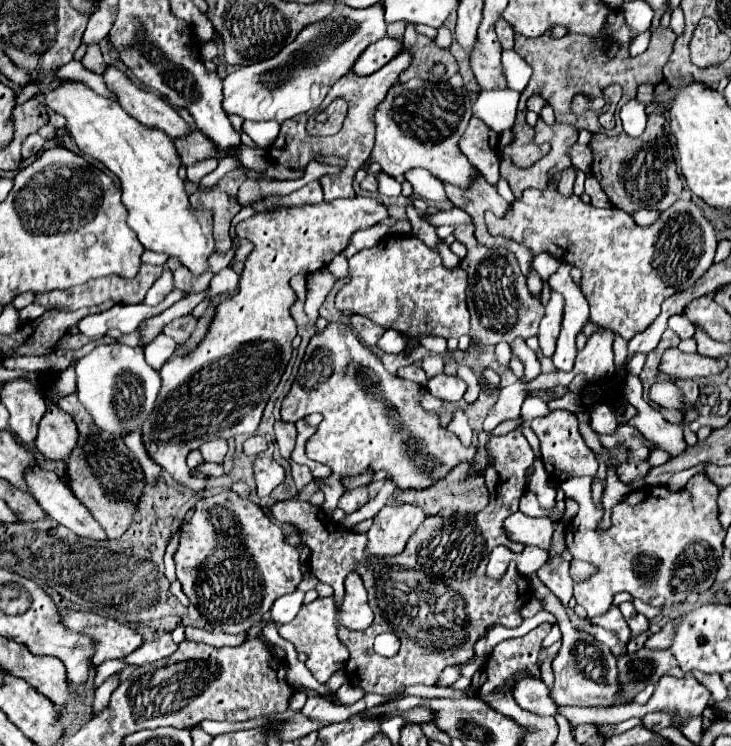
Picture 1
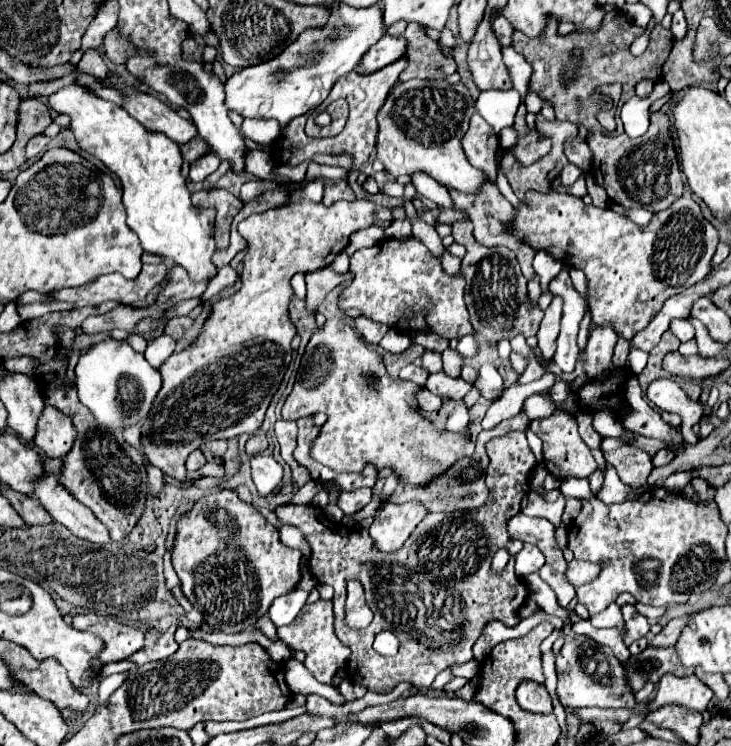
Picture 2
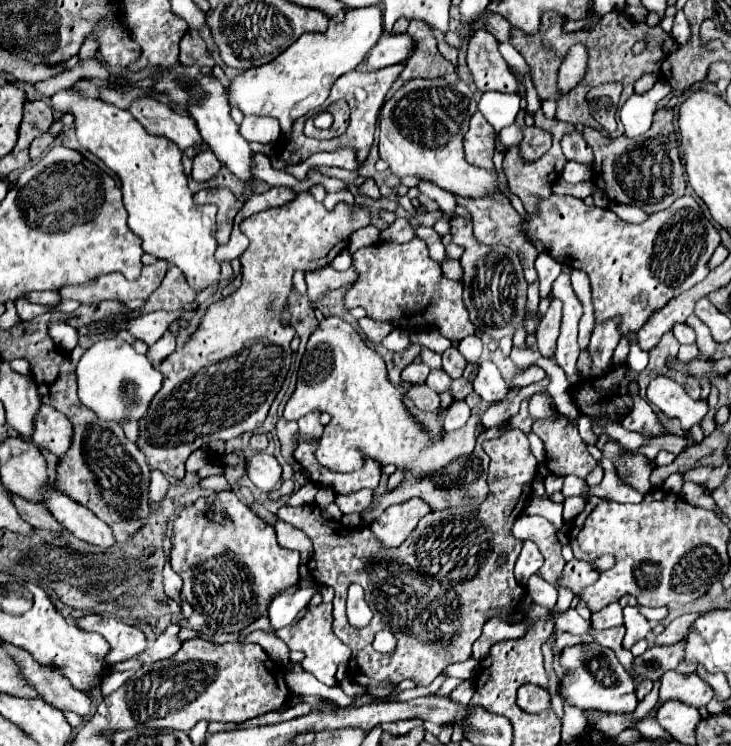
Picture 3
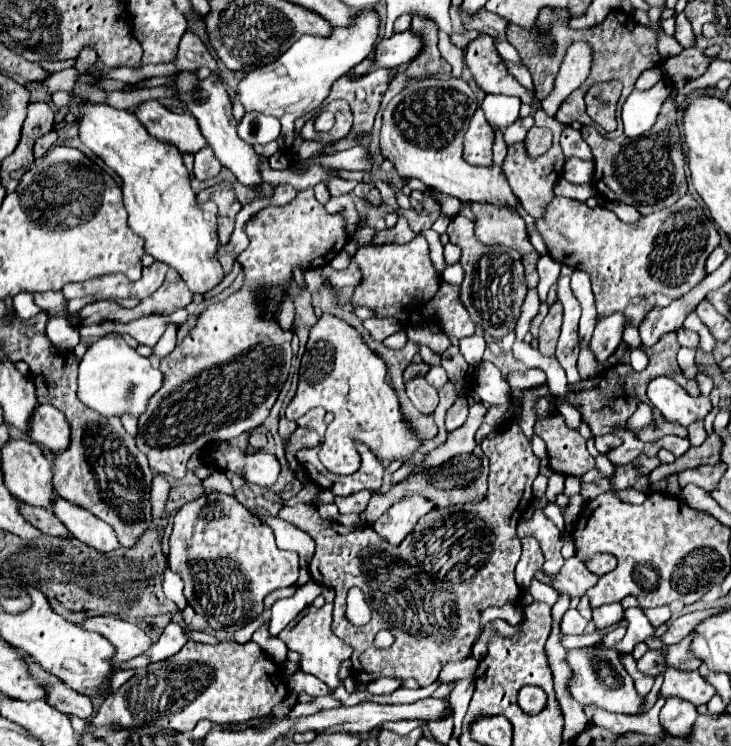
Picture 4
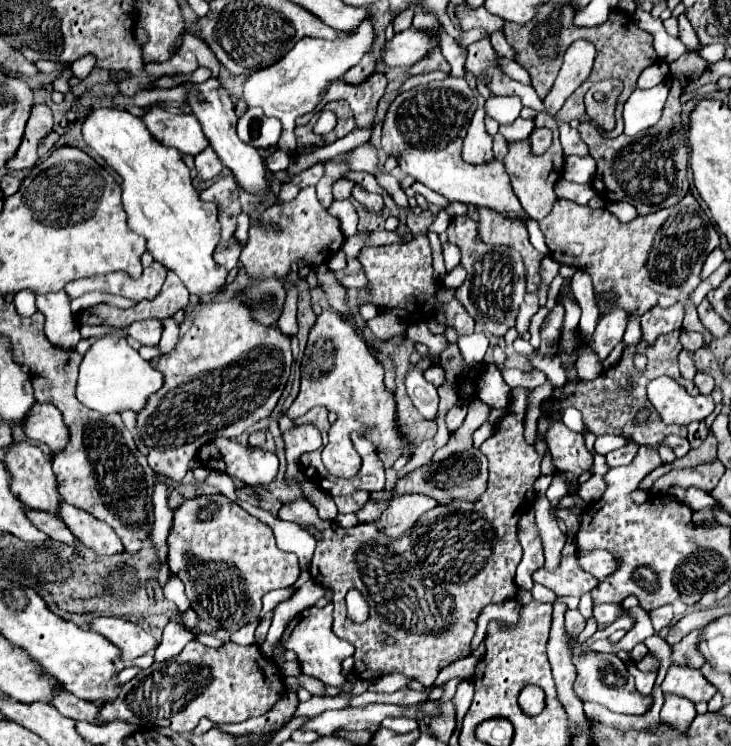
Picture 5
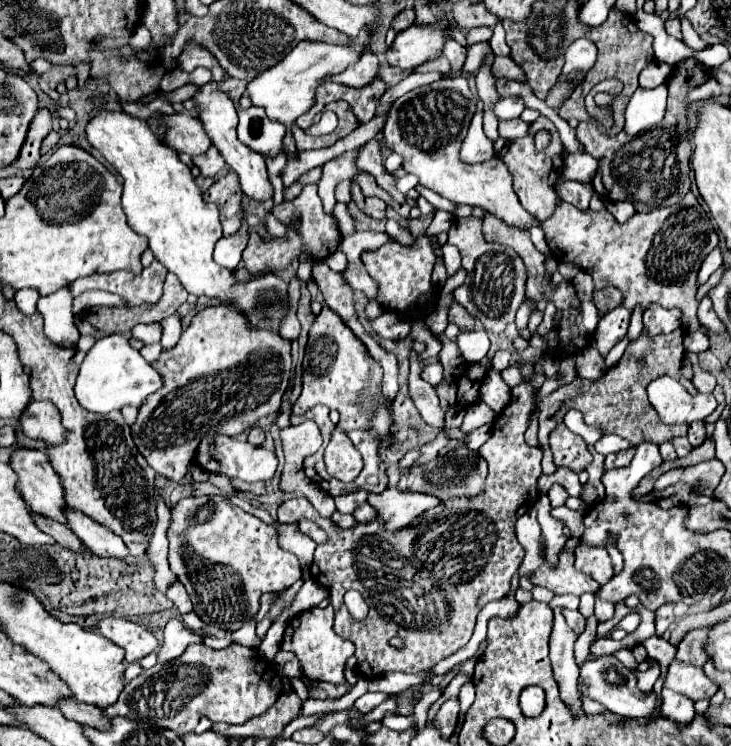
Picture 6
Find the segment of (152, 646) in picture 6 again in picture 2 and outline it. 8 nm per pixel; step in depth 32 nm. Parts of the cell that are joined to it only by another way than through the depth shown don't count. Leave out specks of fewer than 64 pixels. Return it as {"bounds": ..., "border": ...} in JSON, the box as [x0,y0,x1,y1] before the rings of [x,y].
{"bounds":[70,614,144,664],"border":[[[74,614],[70,616],[70,626],[82,632],[92,632],[104,642],[104,648],[98,654],[100,664],[112,660],[124,660],[144,646],[144,634],[138,632],[138,628],[118,624],[110,616]]]}

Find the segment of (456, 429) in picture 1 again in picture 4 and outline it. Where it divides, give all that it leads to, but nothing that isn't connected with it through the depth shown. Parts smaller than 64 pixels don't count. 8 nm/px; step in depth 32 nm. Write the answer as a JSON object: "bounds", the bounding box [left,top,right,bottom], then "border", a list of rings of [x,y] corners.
{"bounds":[446,398,468,430],"border":[[[458,398],[454,406],[446,412],[446,430],[456,430],[460,428],[468,418],[468,402],[464,398]]]}

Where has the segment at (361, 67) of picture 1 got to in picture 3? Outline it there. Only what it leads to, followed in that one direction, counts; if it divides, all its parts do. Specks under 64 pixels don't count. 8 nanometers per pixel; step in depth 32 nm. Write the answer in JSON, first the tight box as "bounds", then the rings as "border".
{"bounds":[364,34,412,70],"border":[[[384,34],[378,44],[364,58],[366,70],[380,70],[384,66],[392,66],[398,62],[406,62],[412,52],[412,40],[406,34]]]}

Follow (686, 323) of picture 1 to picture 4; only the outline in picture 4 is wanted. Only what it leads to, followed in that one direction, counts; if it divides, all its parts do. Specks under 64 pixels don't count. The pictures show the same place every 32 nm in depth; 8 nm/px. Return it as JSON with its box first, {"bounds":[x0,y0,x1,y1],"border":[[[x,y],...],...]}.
{"bounds":[676,326,698,348],"border":[[[680,326],[676,330],[676,336],[678,336],[678,342],[682,346],[690,346],[690,348],[696,348],[698,346],[698,334],[692,332],[692,330],[688,330],[688,328],[684,328],[684,326]]]}

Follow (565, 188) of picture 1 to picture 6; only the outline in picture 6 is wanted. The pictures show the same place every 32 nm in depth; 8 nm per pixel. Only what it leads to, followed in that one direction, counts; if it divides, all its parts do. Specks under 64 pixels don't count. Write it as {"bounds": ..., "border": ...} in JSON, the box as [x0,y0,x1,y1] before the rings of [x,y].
{"bounds":[564,154,596,182],"border":[[[568,154],[564,158],[564,178],[574,182],[590,182],[596,174],[596,160],[590,154]]]}

